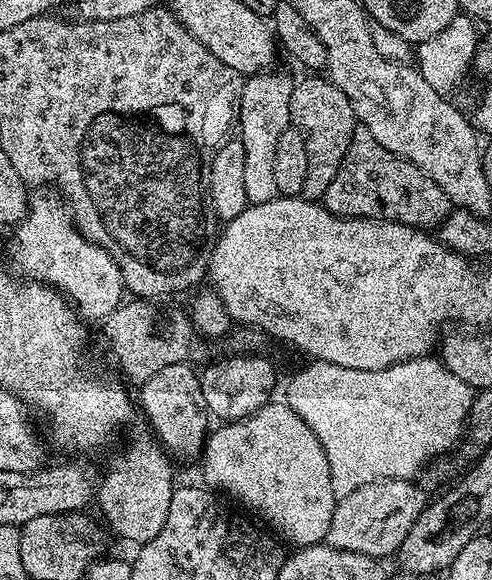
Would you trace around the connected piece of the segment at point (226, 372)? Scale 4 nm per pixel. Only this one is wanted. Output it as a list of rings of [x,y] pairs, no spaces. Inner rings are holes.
[[[235,352],[227,355],[221,362],[216,362],[213,366],[205,365],[200,374],[202,384],[202,396],[204,406],[209,415],[221,423],[241,422],[244,418],[249,418],[251,414],[256,414],[269,402],[273,401],[276,390],[276,370],[272,367],[272,362],[268,358],[259,358],[259,353],[237,354]]]

